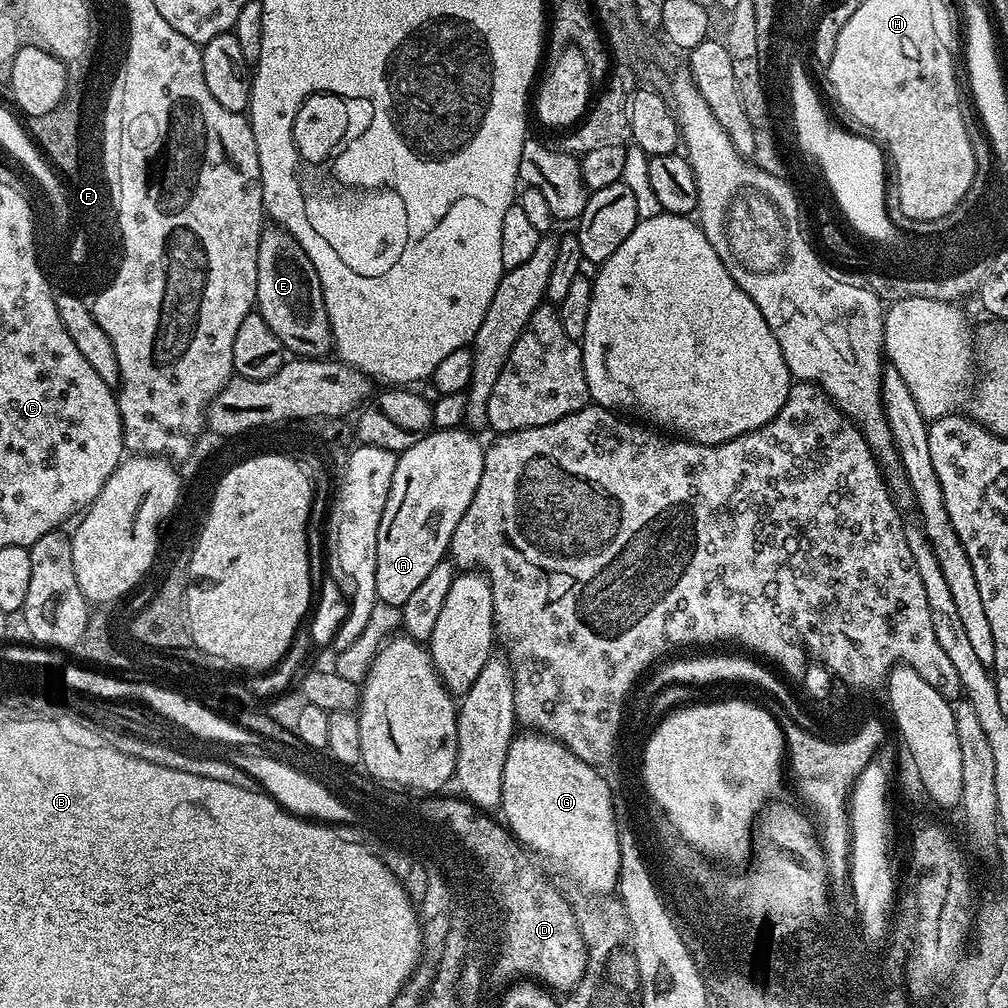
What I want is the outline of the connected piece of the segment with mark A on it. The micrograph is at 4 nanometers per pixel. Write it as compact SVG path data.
M464 426L441 428L429 432L397 455L390 498L386 498L386 510L382 510L382 522L378 526L378 574L374 574L374 582L379 603L403 608L406 598L414 594L415 588L430 575L430 570L449 555L454 530L458 522L462 522L462 514L466 514L474 490L478 490L478 478L482 478L485 445L480 444L476 436L479 435Z

